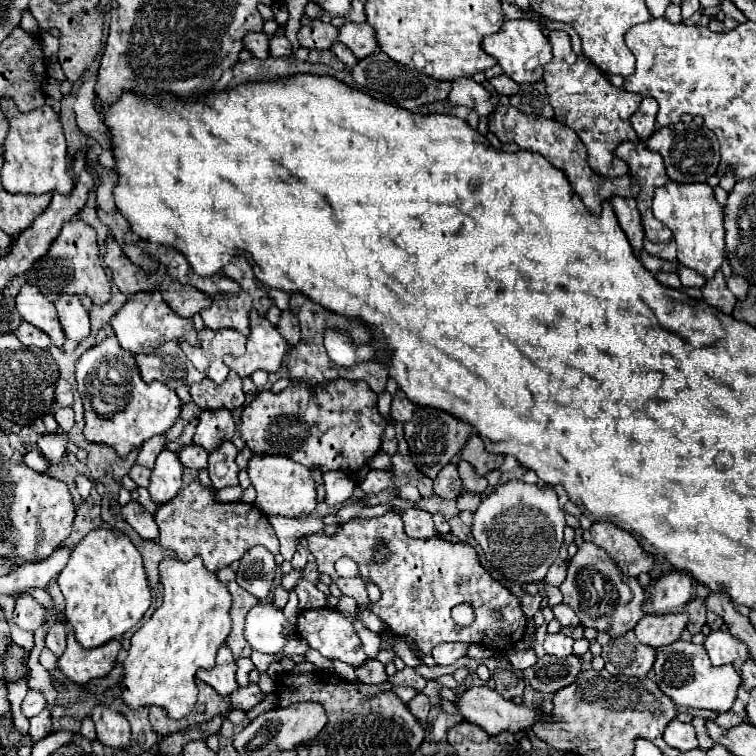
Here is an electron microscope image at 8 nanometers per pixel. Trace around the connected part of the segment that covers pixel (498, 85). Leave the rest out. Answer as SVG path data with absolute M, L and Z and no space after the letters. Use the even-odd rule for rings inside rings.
M505 74L495 76L495 78L491 78L489 82L495 86L495 90L497 90L499 94L505 94L505 96L511 96L511 94L515 94L515 92L519 90L519 84L513 82L513 80L511 80L509 76L505 76Z

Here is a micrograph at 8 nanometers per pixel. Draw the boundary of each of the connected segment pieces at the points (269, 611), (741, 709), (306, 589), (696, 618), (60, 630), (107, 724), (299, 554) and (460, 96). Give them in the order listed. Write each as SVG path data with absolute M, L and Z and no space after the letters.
M259 602L249 610L245 622L245 640L255 652L279 654L287 642L287 636L295 636L297 628L287 620L283 610L271 602Z
M737 698L735 700L735 704L731 706L731 710L727 710L727 712L723 712L723 714L717 714L717 718L715 718L715 722L719 724L719 726L723 726L723 728L731 728L731 726L737 726L739 722L743 722L745 720L745 704Z
M299 580L297 586L297 596L299 599L299 610L311 610L311 608L325 608L327 606L327 596L319 589L305 580Z
M693 598L689 604L687 604L687 614L689 614L689 624L687 624L687 630L691 634L697 634L701 632L701 628L705 626L705 604L701 598Z
M57 620L57 622L53 624L53 628L49 630L45 642L47 642L47 648L49 648L55 656L61 656L61 652L63 652L63 648L65 648L65 626L63 626L59 620Z
M107 704L93 706L91 720L97 728L97 740L111 748L125 748L131 740L131 728L121 712L111 710Z
M297 540L297 552L295 552L295 556L293 556L293 560L291 560L291 564L293 564L293 568L303 568L305 564L307 564L307 546L303 544L303 540Z
M465 76L453 80L453 88L451 88L447 98L453 104L461 104L461 106L477 110L481 116L489 116L493 112L489 92L481 84L477 84L471 78L465 78Z

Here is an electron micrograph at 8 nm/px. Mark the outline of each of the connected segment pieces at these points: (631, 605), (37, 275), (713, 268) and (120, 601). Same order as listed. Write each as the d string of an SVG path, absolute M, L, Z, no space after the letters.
M583 542L577 554L569 560L567 578L559 586L563 594L563 604L571 606L579 616L581 624L587 628L597 628L599 632L607 632L609 636L623 636L633 630L637 620L645 616L643 602L645 590L637 578L623 576L615 560L603 552L603 548L595 548L595 544Z
M71 220L63 224L49 252L35 262L35 270L27 272L27 282L35 284L47 296L87 294L95 304L105 304L109 300L111 288L99 260L99 244L95 228L85 224L83 220Z
M667 182L655 190L653 216L665 224L677 242L677 260L693 268L705 278L713 278L725 258L725 230L723 230L723 208L713 196L713 188L705 184L679 184Z
M91 530L71 550L69 562L59 574L65 596L65 616L83 648L97 648L133 628L151 606L151 592L143 560L135 544L115 530Z

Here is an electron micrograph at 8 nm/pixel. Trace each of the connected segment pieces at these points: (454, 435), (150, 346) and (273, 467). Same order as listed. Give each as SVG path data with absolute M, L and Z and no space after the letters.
M417 406L415 416L405 424L405 440L409 444L409 452L413 456L413 462L417 464L417 468L425 476L431 476L431 478L435 478L439 474L439 470L445 464L449 464L449 460L455 454L461 452L461 448L465 446L471 432L473 432L473 428L465 420L459 420L443 410L423 408L423 406Z
M137 292L135 296L129 296L123 308L111 318L111 326L119 344L133 354L151 354L155 352L155 348L169 340L187 340L191 346L197 346L197 332L193 328L193 320L175 316L175 312L171 312L159 292Z
M253 454L247 464L247 474L251 478L251 484L257 490L255 506L267 516L281 514L287 518L299 518L299 516L311 514L317 508L317 492L315 492L315 482L311 478L309 468L295 464L295 460L287 460L287 456Z

